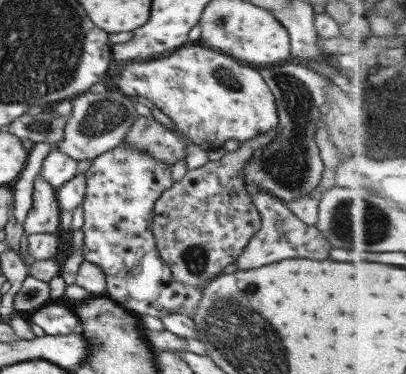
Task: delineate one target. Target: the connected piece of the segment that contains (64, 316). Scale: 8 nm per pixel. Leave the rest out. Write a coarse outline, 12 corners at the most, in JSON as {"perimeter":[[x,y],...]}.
{"perimeter":[[48,302],[30,318],[45,335],[77,330],[78,317]]}

